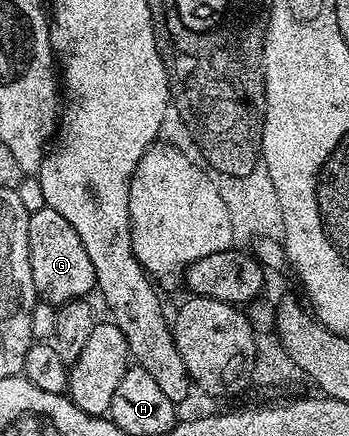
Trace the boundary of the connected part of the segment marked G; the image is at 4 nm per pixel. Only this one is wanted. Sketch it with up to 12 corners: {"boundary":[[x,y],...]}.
{"boundary":[[30,214],[34,291],[57,307],[95,292],[72,223]]}

